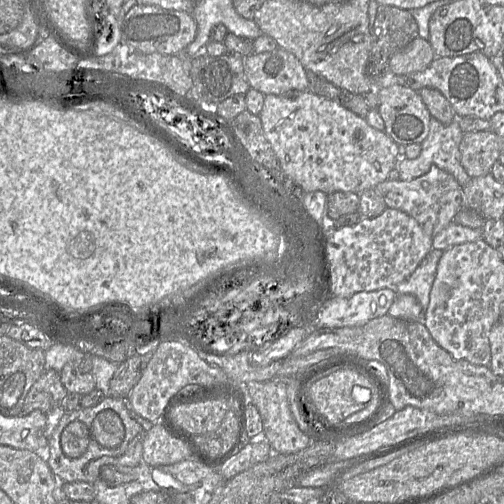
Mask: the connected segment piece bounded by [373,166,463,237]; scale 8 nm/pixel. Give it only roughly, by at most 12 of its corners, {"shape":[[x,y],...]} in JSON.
{"shape":[[436,166],[373,189],[431,237],[462,209],[463,187]]}

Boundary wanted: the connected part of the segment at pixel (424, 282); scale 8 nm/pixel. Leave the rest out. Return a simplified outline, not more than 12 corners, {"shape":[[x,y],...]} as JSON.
{"shape":[[432,248],[407,279],[395,289],[411,294],[424,314],[442,250]]}

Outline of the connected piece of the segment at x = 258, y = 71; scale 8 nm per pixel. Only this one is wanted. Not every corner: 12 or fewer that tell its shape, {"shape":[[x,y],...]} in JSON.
{"shape":[[281,48],[247,56],[250,88],[308,90],[306,69]]}

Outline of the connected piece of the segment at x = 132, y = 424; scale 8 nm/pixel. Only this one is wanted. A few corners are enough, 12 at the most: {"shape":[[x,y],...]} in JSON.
{"shape":[[126,400],[63,414],[47,463],[94,484],[105,466],[142,462],[145,430]]}

